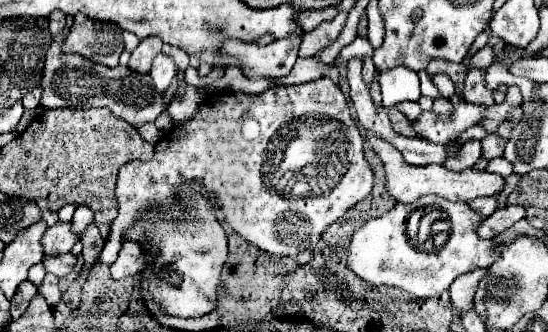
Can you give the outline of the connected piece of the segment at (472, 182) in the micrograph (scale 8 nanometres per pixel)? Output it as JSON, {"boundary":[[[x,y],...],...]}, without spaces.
{"boundary":[[[368,134],[366,138],[372,146],[372,150],[380,156],[380,160],[384,162],[384,170],[386,170],[386,190],[392,198],[396,198],[398,202],[404,204],[412,204],[414,200],[426,196],[426,194],[436,194],[442,196],[450,202],[470,202],[474,198],[480,196],[496,196],[498,192],[502,192],[504,188],[504,178],[500,174],[490,174],[490,172],[478,172],[474,168],[466,168],[462,172],[452,172],[440,164],[428,164],[428,166],[412,166],[406,164],[400,156],[398,150],[394,150],[388,142],[384,142],[382,138]]]}

